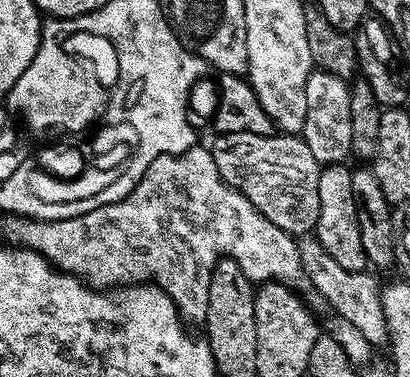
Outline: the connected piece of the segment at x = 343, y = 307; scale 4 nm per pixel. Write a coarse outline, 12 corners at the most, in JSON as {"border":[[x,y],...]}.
{"border":[[299,239],[305,277],[372,346],[390,331],[379,281]]}

